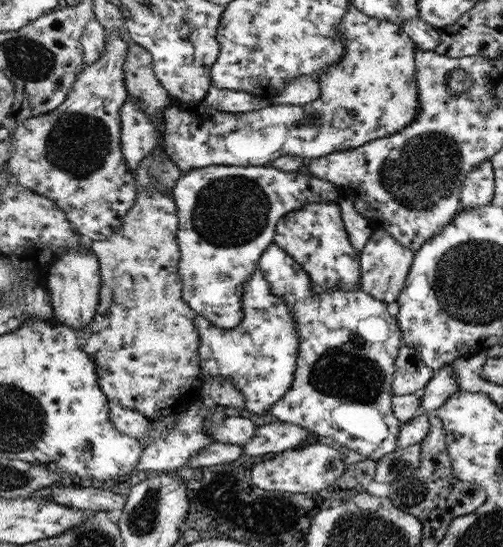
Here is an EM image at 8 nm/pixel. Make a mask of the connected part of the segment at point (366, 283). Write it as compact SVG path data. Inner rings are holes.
M376 229L366 242L361 256L361 284L359 286L364 292L374 296L379 302L392 304L398 301L401 290L406 286L415 252L400 247L400 244L386 232L386 230Z

